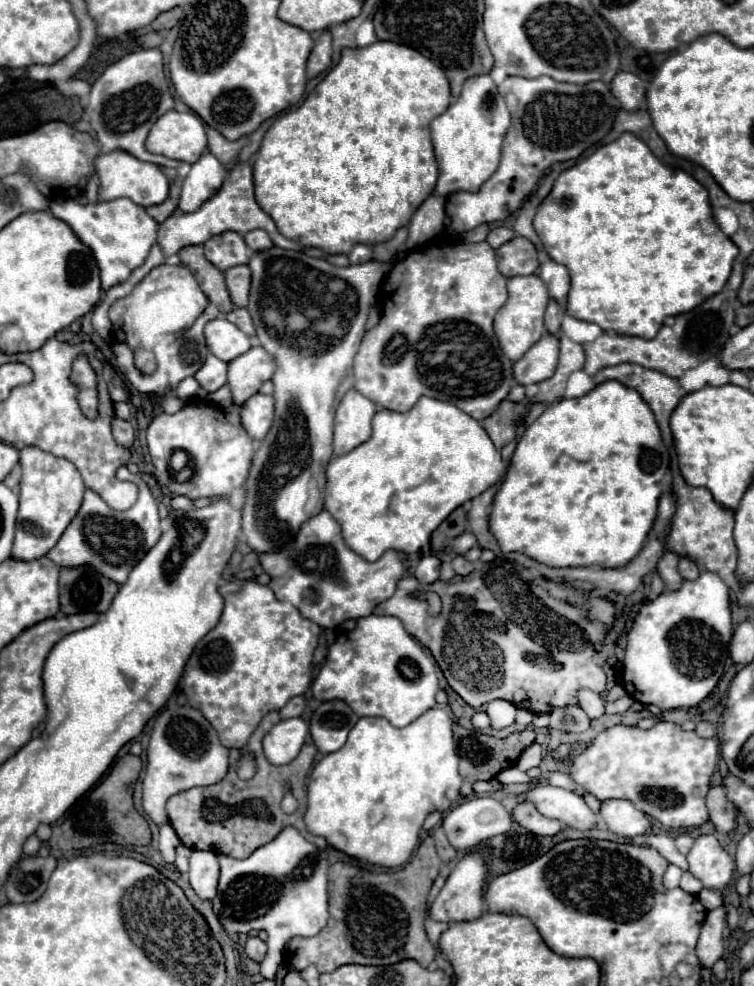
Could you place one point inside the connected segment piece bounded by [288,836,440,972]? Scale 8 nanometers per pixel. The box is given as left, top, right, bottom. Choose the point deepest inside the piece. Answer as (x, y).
(376, 918)

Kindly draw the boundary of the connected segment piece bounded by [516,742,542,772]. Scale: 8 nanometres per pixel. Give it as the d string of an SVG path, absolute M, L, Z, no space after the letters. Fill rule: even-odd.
M532 744L530 748L526 748L524 750L524 754L520 756L520 760L518 760L518 768L520 770L528 770L528 768L534 768L534 766L540 766L540 760L542 760L542 756L540 756L540 744Z

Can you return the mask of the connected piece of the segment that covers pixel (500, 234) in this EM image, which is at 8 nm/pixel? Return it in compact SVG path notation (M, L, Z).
M498 226L498 228L494 228L490 234L488 234L488 244L492 246L492 248L500 248L504 242L508 242L508 240L512 240L516 236L516 232L514 230L510 230L510 228L506 228L506 226Z

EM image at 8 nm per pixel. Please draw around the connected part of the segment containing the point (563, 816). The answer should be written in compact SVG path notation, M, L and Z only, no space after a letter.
M540 784L524 794L528 802L532 802L538 812L546 818L556 818L572 828L588 830L598 824L598 814L594 814L586 802L564 788L556 788L552 784Z

